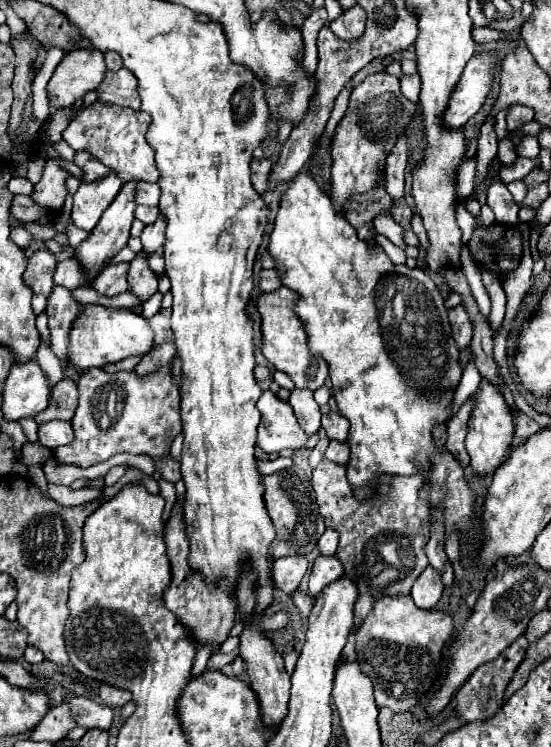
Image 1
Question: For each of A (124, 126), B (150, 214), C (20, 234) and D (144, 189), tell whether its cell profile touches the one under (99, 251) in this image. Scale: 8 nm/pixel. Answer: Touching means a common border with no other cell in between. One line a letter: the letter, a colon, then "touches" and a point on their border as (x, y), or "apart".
A: touches (131, 180)
B: touches (134, 211)
C: apart
D: touches (135, 193)

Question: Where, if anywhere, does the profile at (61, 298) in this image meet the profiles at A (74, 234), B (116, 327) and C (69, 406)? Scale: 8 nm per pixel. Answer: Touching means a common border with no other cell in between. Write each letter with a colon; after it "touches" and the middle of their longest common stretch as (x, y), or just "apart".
A: apart
B: touches (69, 341)
C: touches (70, 379)

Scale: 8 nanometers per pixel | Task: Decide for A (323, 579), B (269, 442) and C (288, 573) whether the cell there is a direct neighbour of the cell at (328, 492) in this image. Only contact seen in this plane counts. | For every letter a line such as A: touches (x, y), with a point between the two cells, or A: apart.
A: touches (340, 563)
B: apart
C: apart

